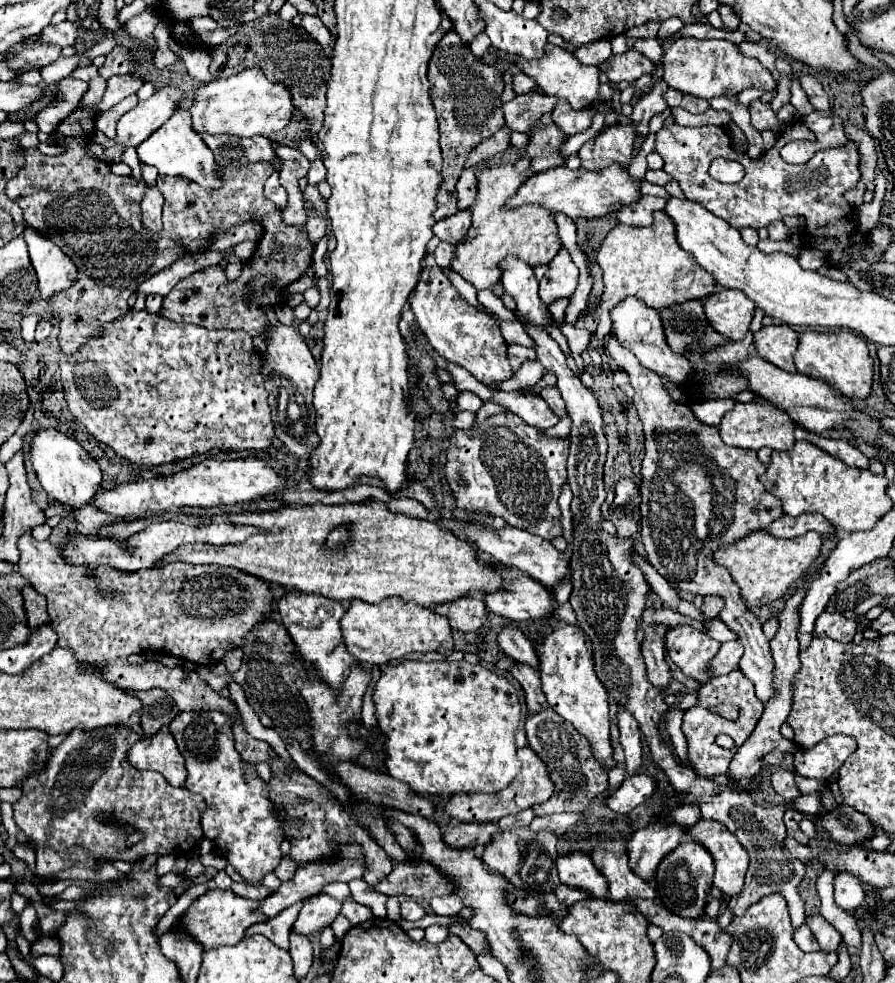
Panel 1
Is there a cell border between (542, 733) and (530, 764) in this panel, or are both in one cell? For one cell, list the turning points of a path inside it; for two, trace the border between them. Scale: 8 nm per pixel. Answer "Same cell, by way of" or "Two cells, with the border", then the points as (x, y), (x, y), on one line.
Two cells, with the border (529, 746), (547, 766), (547, 771), (554, 783), (554, 791), (551, 797), (545, 803), (533, 805), (532, 808)

